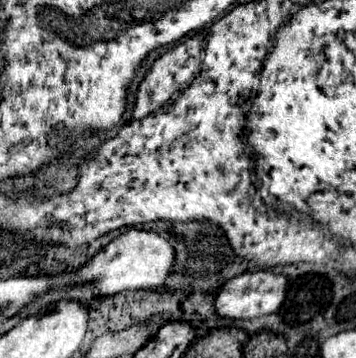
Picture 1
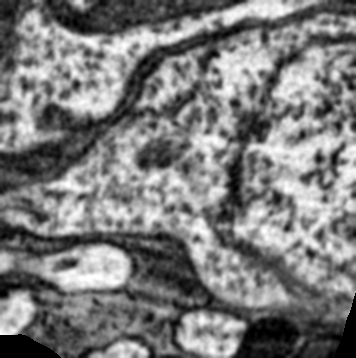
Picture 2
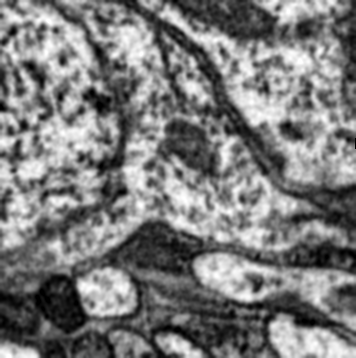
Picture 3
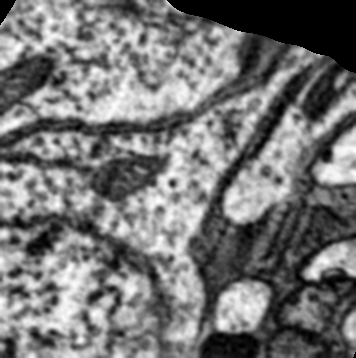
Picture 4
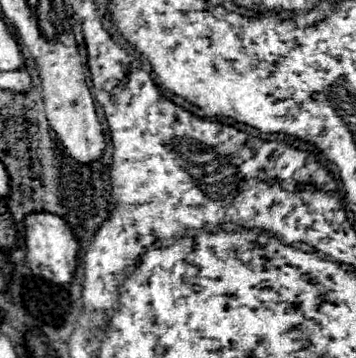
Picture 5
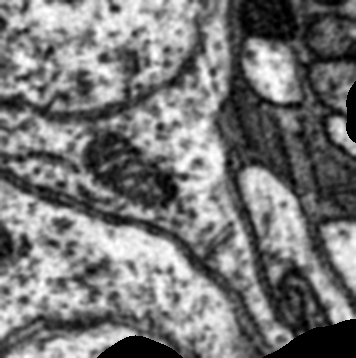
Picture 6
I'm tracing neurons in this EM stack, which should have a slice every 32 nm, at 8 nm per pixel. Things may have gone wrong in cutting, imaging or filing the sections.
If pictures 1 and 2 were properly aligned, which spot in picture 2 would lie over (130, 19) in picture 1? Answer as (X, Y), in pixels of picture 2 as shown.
(135, 14)

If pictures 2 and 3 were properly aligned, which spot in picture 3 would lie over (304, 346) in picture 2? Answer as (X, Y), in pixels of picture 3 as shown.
(23, 305)

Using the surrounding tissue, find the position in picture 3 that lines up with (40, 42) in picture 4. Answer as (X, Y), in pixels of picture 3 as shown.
(278, 8)

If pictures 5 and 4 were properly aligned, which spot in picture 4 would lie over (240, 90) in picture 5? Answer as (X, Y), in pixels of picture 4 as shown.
(127, 96)

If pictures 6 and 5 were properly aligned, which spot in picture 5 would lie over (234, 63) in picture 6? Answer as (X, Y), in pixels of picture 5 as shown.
(81, 256)

